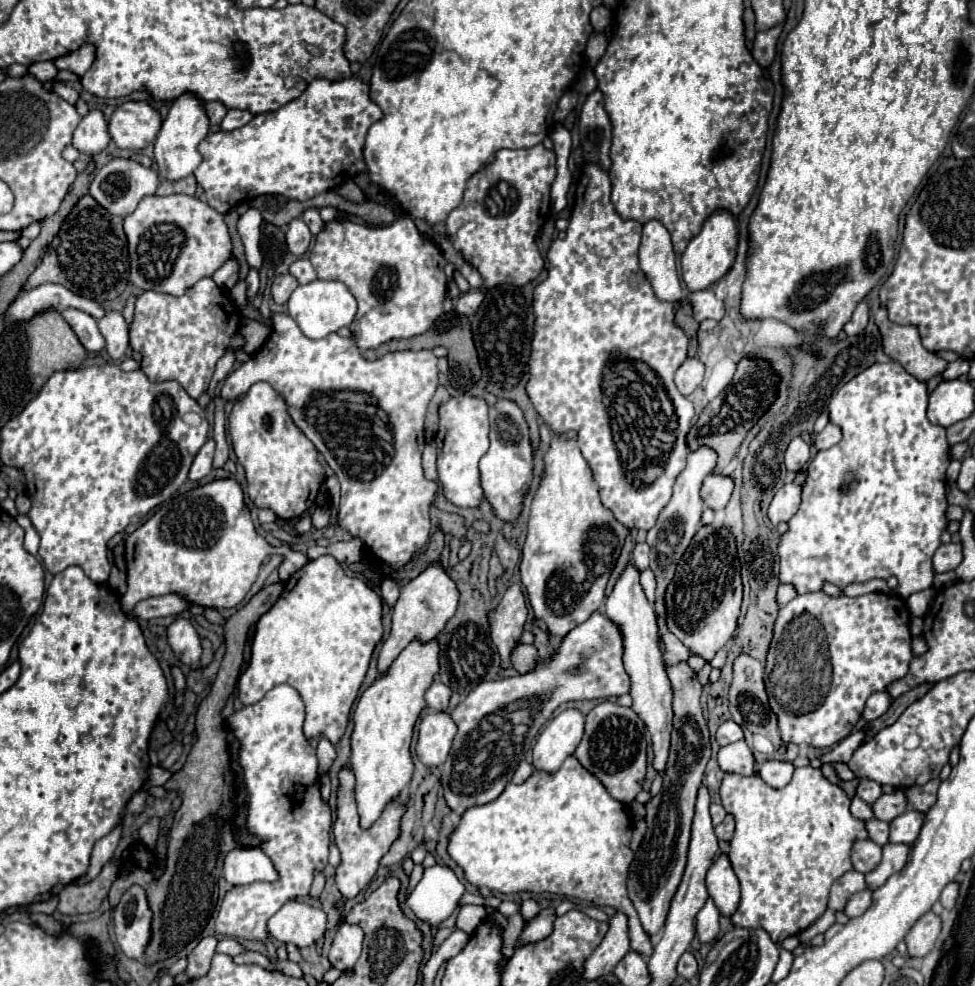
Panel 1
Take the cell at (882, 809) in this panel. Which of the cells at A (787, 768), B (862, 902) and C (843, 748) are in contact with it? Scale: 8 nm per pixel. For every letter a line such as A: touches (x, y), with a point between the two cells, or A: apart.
A: apart
B: apart
C: apart

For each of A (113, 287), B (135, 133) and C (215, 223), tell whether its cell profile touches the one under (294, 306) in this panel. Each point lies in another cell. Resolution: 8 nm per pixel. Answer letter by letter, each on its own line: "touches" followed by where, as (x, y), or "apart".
A: apart
B: apart
C: apart

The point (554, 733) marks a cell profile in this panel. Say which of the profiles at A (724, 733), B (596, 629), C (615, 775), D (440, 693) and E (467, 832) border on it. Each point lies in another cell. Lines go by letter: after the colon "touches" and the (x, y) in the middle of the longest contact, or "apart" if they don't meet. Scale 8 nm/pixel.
A: apart
B: touches (538, 734)
C: touches (582, 736)
D: apart
E: touches (556, 770)

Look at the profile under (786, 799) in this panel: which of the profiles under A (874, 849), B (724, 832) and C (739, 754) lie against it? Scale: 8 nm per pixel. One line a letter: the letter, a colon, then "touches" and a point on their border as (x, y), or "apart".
A: touches (850, 851)
B: touches (734, 825)
C: touches (740, 773)

